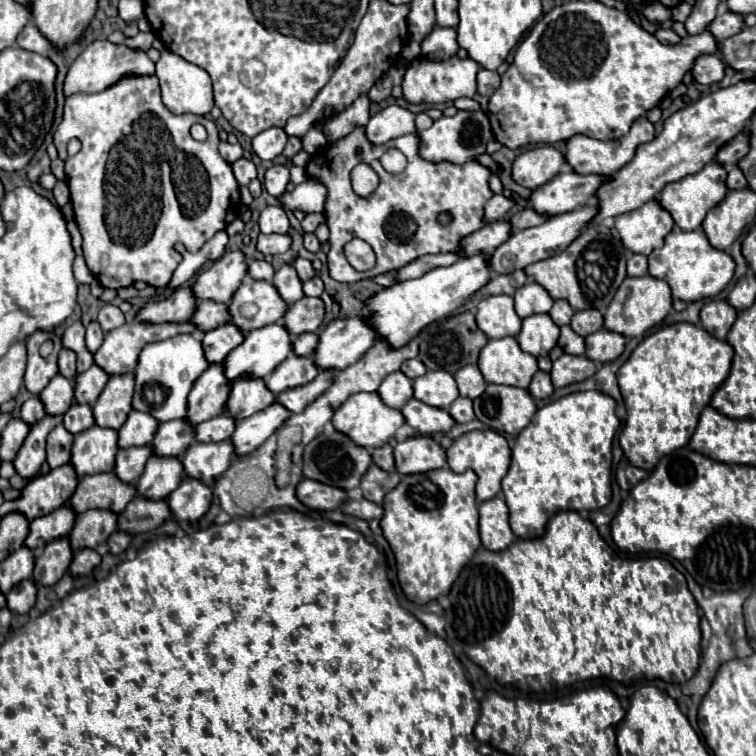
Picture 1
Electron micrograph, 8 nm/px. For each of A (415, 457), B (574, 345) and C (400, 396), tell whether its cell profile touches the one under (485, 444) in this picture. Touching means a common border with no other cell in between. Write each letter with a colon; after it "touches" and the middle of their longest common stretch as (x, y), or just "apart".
A: touches (446, 459)
B: apart
C: apart

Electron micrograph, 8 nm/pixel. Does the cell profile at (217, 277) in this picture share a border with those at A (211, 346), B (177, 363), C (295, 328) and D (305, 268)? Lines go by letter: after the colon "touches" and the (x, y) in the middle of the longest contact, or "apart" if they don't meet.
A: apart
B: apart
C: apart
D: apart

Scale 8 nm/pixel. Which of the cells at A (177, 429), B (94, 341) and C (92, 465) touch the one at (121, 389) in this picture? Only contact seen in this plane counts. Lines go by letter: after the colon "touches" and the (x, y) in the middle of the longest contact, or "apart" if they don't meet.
A: apart
B: apart
C: touches (106, 427)

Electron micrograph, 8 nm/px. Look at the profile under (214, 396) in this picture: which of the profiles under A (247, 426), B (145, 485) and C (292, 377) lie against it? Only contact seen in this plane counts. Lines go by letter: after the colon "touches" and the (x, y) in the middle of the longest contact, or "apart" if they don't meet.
A: apart
B: apart
C: apart

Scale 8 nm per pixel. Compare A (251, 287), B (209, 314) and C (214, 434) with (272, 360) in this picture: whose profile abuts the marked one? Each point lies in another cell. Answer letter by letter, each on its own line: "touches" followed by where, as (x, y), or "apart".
A: touches (263, 327)
B: apart
C: apart

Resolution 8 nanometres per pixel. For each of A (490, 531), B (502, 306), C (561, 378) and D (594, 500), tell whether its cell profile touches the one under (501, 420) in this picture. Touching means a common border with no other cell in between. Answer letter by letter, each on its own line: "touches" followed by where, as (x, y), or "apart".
A: apart
B: apart
C: apart
D: touches (529, 422)

